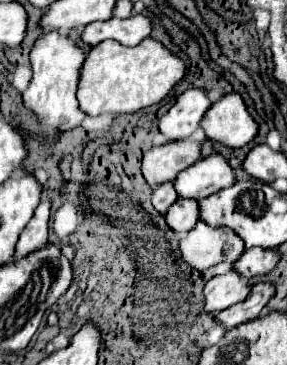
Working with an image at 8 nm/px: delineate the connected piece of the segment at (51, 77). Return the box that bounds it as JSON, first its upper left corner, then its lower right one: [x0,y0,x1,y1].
[23,30,87,140]

